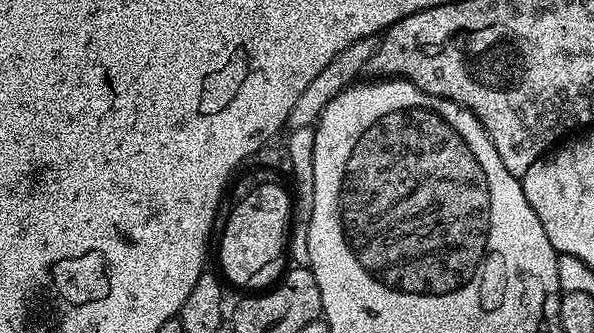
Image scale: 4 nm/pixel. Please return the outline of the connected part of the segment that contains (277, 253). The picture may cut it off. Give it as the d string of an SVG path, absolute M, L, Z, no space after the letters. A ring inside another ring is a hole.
M262 183L240 197L236 204L225 221L221 246L217 249L217 257L221 260L220 272L228 284L230 281L245 289L241 291L261 291L272 286L286 268L285 257L287 261L291 236L291 193L281 185Z

